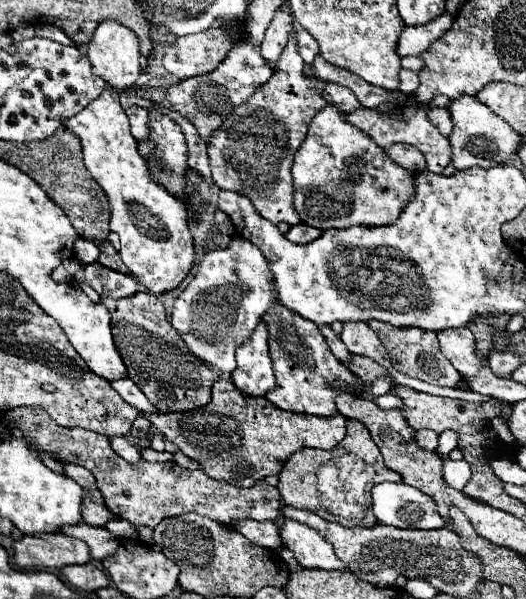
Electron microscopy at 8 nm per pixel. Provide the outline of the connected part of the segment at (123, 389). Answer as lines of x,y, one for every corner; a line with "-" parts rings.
118,379
118,381
112,381
110,383
116,391
118,391
118,395
126,401
126,403
130,403
132,407
136,407
138,411
144,411
144,413
156,413
156,409
154,409
154,405
150,405
150,401
146,399
146,395
134,385
134,381
132,379

